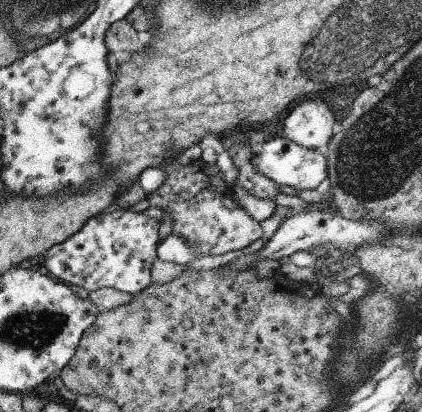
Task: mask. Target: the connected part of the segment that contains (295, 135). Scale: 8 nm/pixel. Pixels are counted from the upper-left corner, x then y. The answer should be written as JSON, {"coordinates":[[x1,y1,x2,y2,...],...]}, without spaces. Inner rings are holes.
{"coordinates":[[303,100,293,106,281,126,282,136,303,148,323,148,331,138,338,118,321,100]]}

